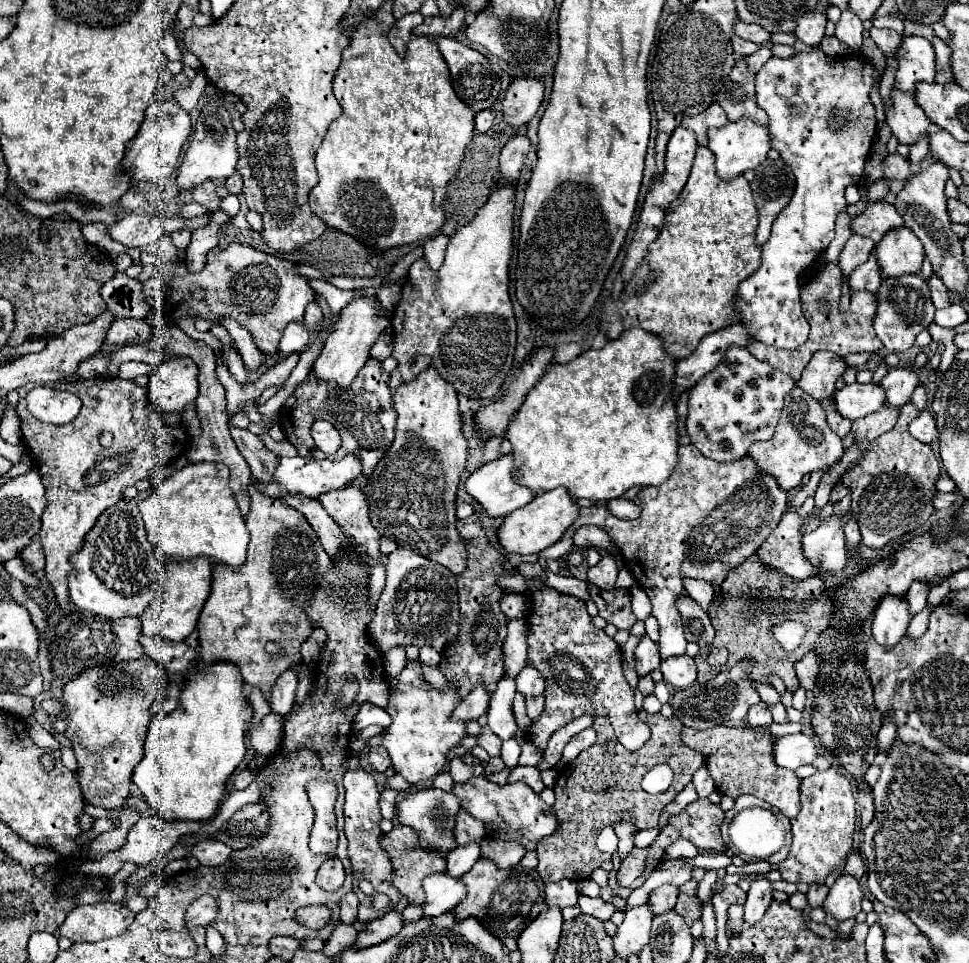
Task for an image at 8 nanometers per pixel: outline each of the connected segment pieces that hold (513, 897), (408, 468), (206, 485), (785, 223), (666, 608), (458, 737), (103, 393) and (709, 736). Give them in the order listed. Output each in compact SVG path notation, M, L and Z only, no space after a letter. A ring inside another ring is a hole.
M479 858L479 862L475 862L475 866L467 874L463 874L461 880L467 886L467 896L453 908L455 914L459 918L469 916L479 918L483 926L501 940L509 936L517 938L525 930L525 926L529 926L533 918L537 918L539 912L547 908L545 884L539 878L537 870L523 870L523 868L519 868L517 872L501 870L495 866L493 860Z
M425 370L415 382L401 384L393 396L393 408L397 410L397 428L395 440L383 460L379 460L377 470L367 480L365 494L369 502L369 516L373 526L381 536L391 538L401 548L415 548L425 558L443 564L451 574L459 576L467 568L467 550L463 538L457 532L455 516L455 494L459 476L465 470L467 460L467 440L461 430L461 414L457 408L457 394L451 390L451 384L443 382L435 370Z
M222 463L187 464L183 470L173 472L165 482L161 482L151 498L139 502L139 512L147 528L147 538L165 560L183 562L183 560L205 556L213 564L225 564L229 568L243 566L245 550L249 544L249 534L245 528L245 520L239 514L237 502L231 498L228 483L229 468Z
M817 48L811 52L797 52L791 58L777 58L773 56L763 70L755 74L755 90L757 90L757 104L769 116L769 134L771 146L781 154L781 158L791 166L795 172L795 194L791 202L779 212L773 222L771 236L763 244L761 268L739 284L739 300L737 310L741 314L743 324L751 330L757 340L777 346L777 348L797 348L807 340L809 324L801 310L801 282L799 276L805 272L831 244L835 234L835 220L837 214L847 208L845 202L845 188L851 184L859 184L865 172L865 160L873 146L877 134L877 120L875 120L875 106L871 104L871 90L879 86L881 76L875 66L861 54L851 56L835 56L827 62L827 54Z
M689 444L679 448L679 466L675 468L675 474L671 474L671 478L661 486L641 488L639 494L635 496L635 504L643 508L639 520L619 520L611 516L611 512L605 506L593 506L593 508L583 508L581 518L577 522L597 524L605 528L613 538L613 542L619 546L625 566L651 598L653 616L659 620L659 634L661 634L659 652L661 658L667 660L671 656L685 654L685 646L687 646L683 624L675 608L675 598L679 594L685 594L681 578L689 576L689 578L721 584L727 572L743 564L755 550L759 550L763 540L775 530L783 512L787 510L789 498L787 498L787 490L783 490L771 474L761 472L751 456L745 456L737 462L731 462L731 466L725 466L725 462L723 464L715 462L703 456L693 444Z
M399 684L391 690L389 704L385 708L393 718L391 726L381 736L367 740L367 745L385 746L395 772L401 774L409 784L429 780L445 766L445 754L465 738L467 722L453 718L453 710L459 702L461 698L457 686L453 684L447 684L443 690L435 690L433 686L419 688L413 684Z
M99 376L89 380L79 378L73 382L55 382L55 388L73 392L83 402L79 416L63 426L45 424L27 410L25 396L35 386L37 384L29 382L19 388L19 418L23 440L33 452L49 502L39 530L45 554L45 578L55 592L59 610L67 616L75 610L67 588L67 576L73 570L71 556L81 550L87 532L109 506L123 498L127 486L135 486L135 482L149 478L159 468L185 454L189 436L179 416L163 418L161 414L155 414L151 406L147 406L147 390L137 386L133 380ZM101 432L113 434L111 448L99 444Z
M683 726L681 740L685 746L699 750L705 756L705 764L709 766L715 786L721 794L729 794L735 798L741 794L753 794L761 800L767 800L771 806L781 810L787 818L793 818L795 814L799 814L801 778L793 770L787 770L775 764L775 758L773 758L775 736L769 732L769 728L715 726L711 730L699 732Z

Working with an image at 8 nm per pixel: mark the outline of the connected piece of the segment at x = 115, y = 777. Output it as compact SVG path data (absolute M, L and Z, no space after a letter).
M141 658L135 662L119 662L109 666L99 666L85 670L63 688L63 712L51 720L53 730L59 730L71 740L71 748L77 756L77 776L83 798L91 806L105 810L121 808L131 792L131 774L139 760L143 758L143 744L147 734L149 718L153 716L153 706L165 696L165 682L161 678L159 666L151 658Z

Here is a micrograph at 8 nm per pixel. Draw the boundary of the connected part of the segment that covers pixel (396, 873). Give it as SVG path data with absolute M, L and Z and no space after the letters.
M401 824L383 836L383 848L389 852L393 862L393 884L399 888L403 896L409 898L409 904L423 904L425 902L423 878L431 872L443 872L447 866L445 856L437 854L435 850L423 848L419 844L419 838L415 836L415 830L411 830L411 826L401 826Z

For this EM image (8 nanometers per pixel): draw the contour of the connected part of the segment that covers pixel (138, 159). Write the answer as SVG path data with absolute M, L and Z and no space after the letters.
M159 100L153 102L145 110L145 120L137 132L137 136L127 144L125 158L121 162L123 170L131 172L133 182L161 182L167 180L179 162L179 154L183 144L189 140L193 128L191 128L191 118L189 114L177 104L177 100Z

